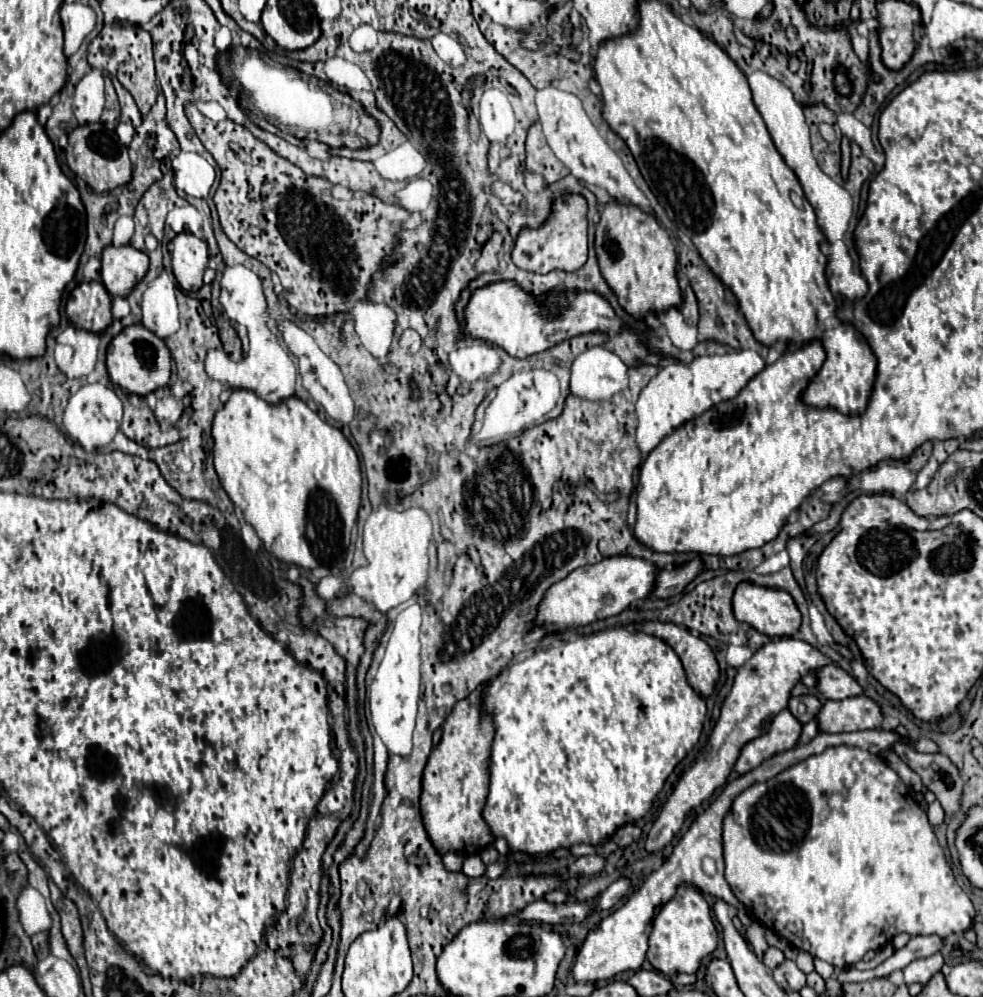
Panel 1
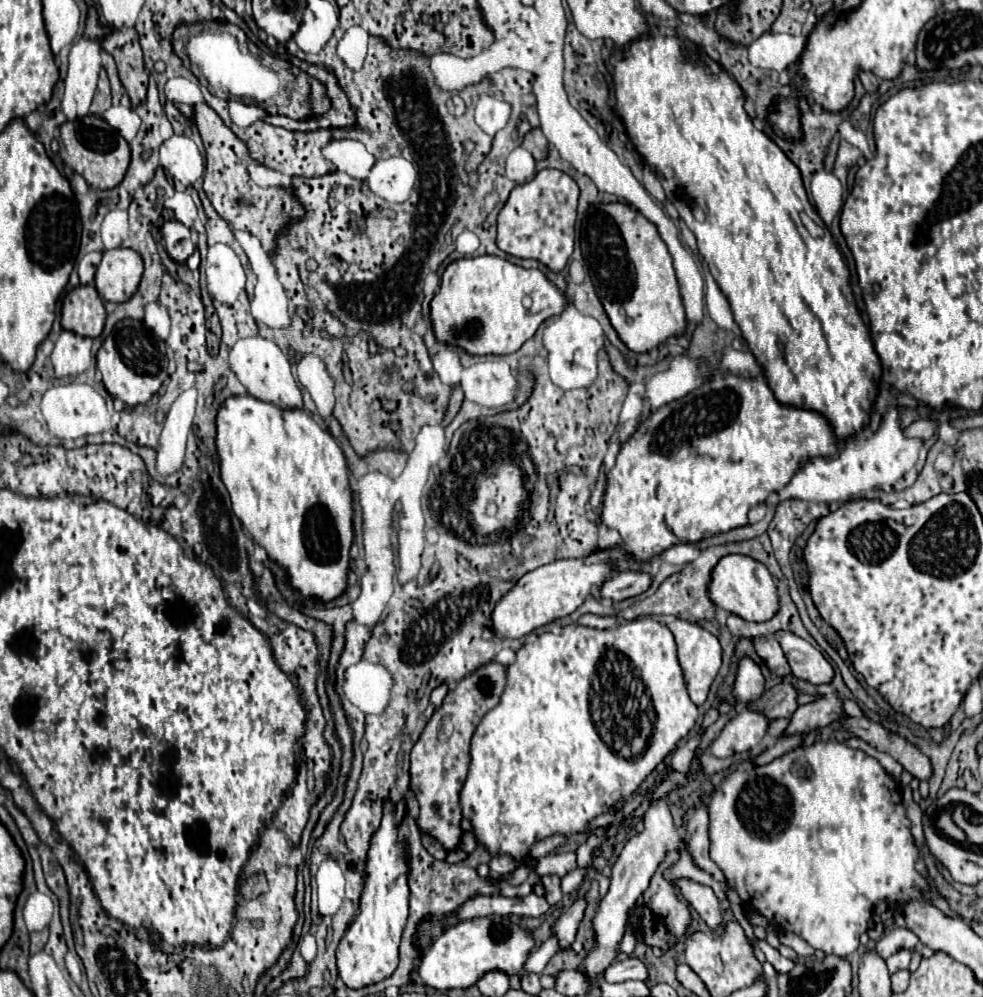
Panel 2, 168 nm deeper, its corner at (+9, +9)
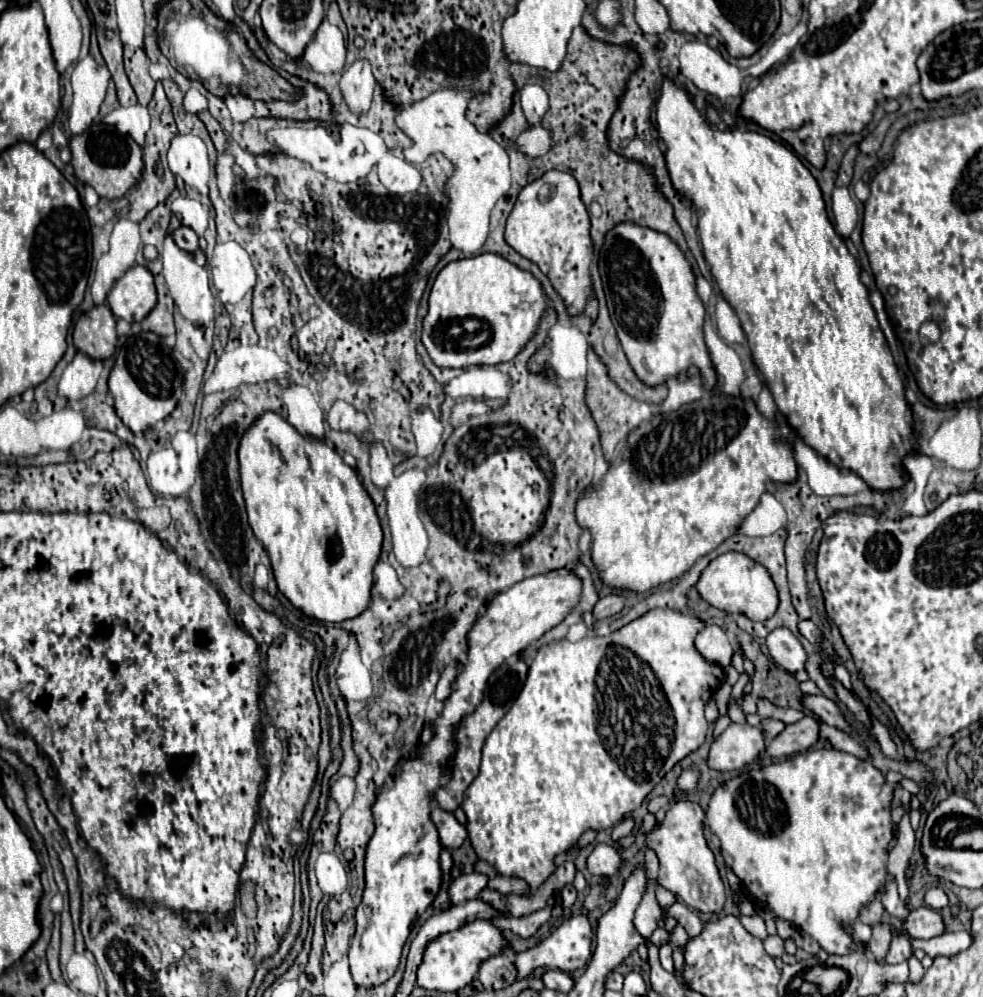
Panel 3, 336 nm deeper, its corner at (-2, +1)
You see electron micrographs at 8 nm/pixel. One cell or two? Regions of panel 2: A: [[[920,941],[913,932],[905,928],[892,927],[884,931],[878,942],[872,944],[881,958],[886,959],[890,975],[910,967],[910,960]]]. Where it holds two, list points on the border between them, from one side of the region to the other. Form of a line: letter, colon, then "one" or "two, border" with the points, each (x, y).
A: two, border (913, 951), (901, 948), (885, 958)

